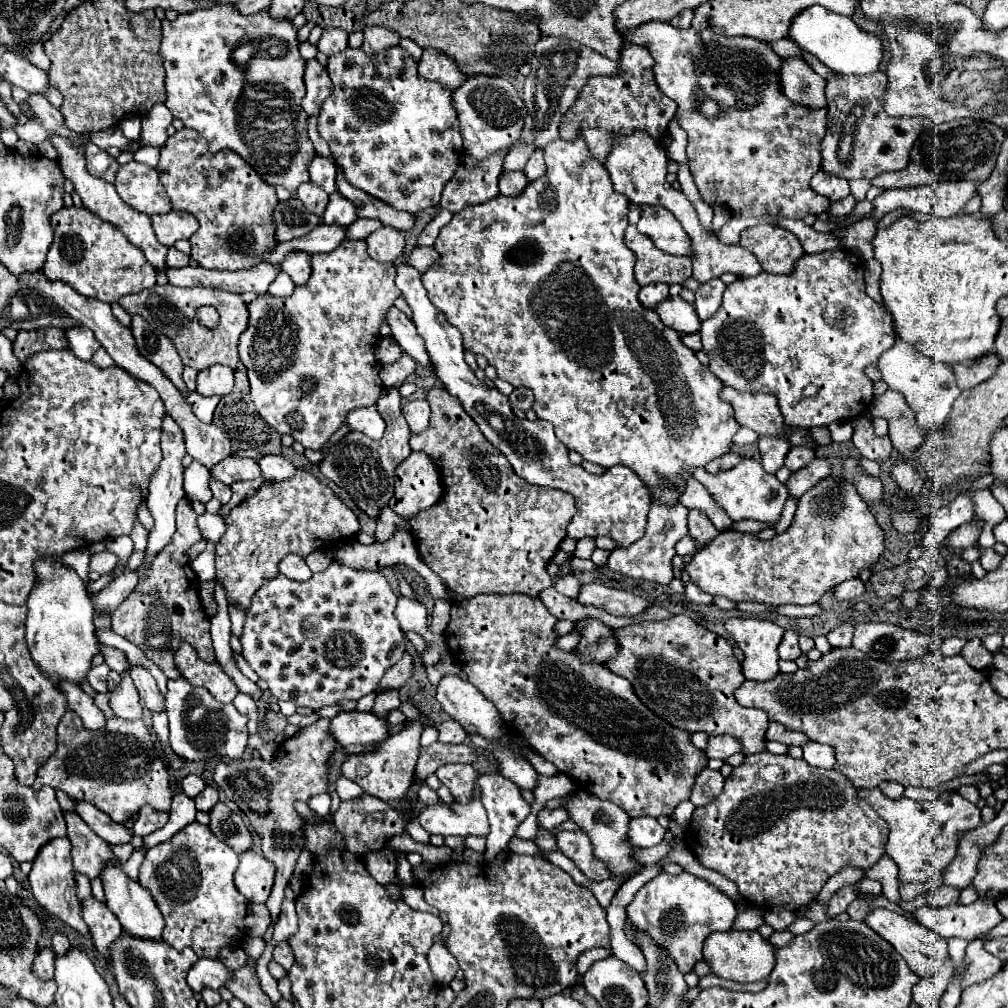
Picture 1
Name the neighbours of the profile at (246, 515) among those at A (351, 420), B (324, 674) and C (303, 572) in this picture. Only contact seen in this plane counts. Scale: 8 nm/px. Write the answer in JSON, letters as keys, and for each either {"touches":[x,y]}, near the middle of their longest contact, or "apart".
{"A":"apart","B":{"touches":[259,587]},"C":{"touches":[286,555]}}

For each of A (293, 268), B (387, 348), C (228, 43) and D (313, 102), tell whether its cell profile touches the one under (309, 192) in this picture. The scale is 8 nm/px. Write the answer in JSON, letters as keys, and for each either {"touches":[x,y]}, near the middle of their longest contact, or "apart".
{"A":"apart","B":"apart","C":{"touches":[301,183]},"D":"apart"}

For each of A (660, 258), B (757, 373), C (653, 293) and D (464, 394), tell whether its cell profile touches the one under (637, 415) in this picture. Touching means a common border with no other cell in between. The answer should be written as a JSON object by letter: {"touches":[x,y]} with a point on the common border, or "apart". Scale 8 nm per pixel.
{"A":{"touches":[634,254]},"B":{"touches":[716,375]},"C":{"touches":[641,302]},"D":{"touches":[442,312]}}

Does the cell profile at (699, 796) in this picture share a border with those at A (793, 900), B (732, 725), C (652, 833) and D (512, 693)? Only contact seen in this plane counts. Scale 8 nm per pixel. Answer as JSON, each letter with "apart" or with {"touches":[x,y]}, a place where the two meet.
{"A":{"touches":[716,797]},"B":"apart","C":"apart","D":{"touches":[695,780]}}

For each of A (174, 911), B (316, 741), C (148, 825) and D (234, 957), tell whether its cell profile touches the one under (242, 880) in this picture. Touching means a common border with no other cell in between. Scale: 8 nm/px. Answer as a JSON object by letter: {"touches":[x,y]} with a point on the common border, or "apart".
{"A":{"touches":[235,884]},"B":{"touches":[273,874]},"C":"apart","D":"apart"}

